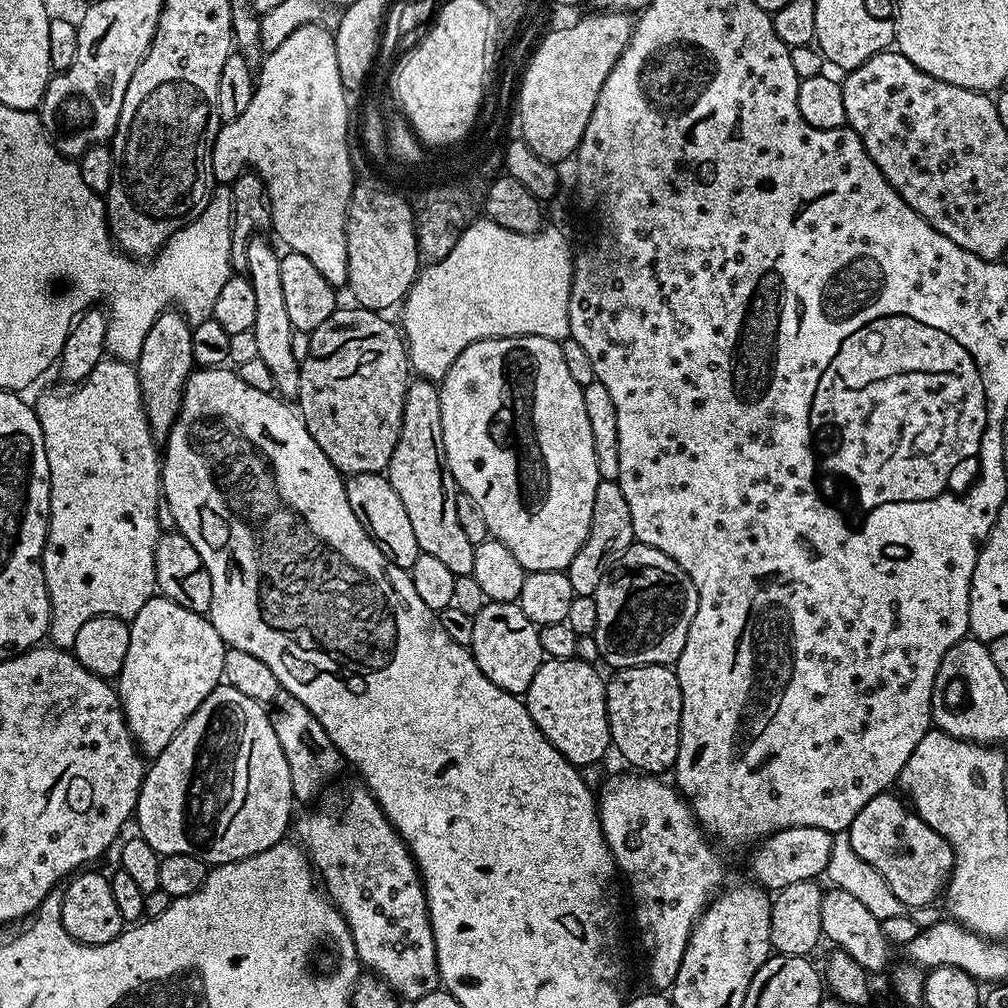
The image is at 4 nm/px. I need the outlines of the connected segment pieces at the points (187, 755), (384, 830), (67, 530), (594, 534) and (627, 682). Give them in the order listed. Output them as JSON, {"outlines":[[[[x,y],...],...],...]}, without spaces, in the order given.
{"outlines":[[[[221,682],[205,698],[202,706],[198,706],[198,710],[194,710],[194,714],[190,714],[190,718],[181,726],[178,734],[174,734],[174,738],[170,738],[166,750],[162,750],[147,765],[136,803],[134,824],[140,827],[137,828],[139,835],[143,836],[144,841],[155,852],[160,853],[161,857],[176,854],[193,855],[194,858],[203,860],[206,865],[215,866],[245,860],[254,854],[262,854],[262,850],[270,850],[270,846],[281,843],[287,837],[284,836],[287,832],[289,835],[290,825],[294,820],[292,804],[294,805],[294,797],[290,782],[290,766],[286,766],[286,754],[282,754],[278,734],[274,734],[269,709],[265,705],[259,704],[254,698],[246,698],[246,694],[242,694],[242,690],[234,690],[234,686],[230,686],[227,682]]],[[[357,786],[345,796],[327,796],[323,797],[325,800],[321,808],[304,812],[301,816],[299,813],[295,817],[294,836],[296,832],[295,839],[306,849],[323,891],[348,923],[357,960],[369,973],[382,979],[397,997],[406,998],[405,1001],[411,1002],[437,991],[440,971],[434,934],[428,917],[424,885],[420,882],[412,853],[367,788]]],[[[105,358],[90,370],[86,379],[67,389],[69,392],[48,392],[40,401],[35,401],[36,417],[40,420],[46,462],[50,466],[50,510],[48,511],[48,540],[44,544],[44,577],[48,587],[48,597],[52,603],[52,618],[48,622],[47,639],[55,647],[65,650],[75,649],[78,630],[85,622],[99,616],[116,616],[119,620],[131,621],[133,616],[146,606],[150,597],[157,595],[156,586],[156,542],[160,539],[160,502],[162,499],[162,460],[158,455],[158,444],[148,427],[147,414],[144,412],[143,398],[139,390],[136,369],[127,360]]],[[[601,480],[598,490],[594,490],[594,510],[588,537],[571,562],[573,593],[580,595],[581,592],[582,595],[591,597],[594,592],[593,586],[600,581],[604,569],[617,556],[622,555],[635,540],[630,505],[626,502],[626,494],[622,494],[622,486],[615,480]]],[[[639,664],[622,668],[607,677],[606,714],[612,744],[644,774],[664,774],[676,763],[680,745],[682,690],[678,686],[675,667],[666,664]]]]}

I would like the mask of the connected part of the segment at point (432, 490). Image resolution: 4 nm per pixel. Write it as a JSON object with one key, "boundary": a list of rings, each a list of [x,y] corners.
{"boundary":[[[432,382],[409,383],[404,404],[403,431],[406,438],[398,442],[386,475],[398,498],[402,498],[406,514],[410,514],[410,526],[414,526],[414,538],[418,538],[420,551],[438,558],[455,576],[470,576],[476,550],[470,538],[466,538],[462,526],[458,526],[458,489],[450,474],[444,443],[438,439],[439,430],[439,387]]]}

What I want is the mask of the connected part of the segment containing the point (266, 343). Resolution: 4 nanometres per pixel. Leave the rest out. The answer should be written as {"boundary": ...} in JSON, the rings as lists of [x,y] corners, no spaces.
{"boundary":[[[257,234],[249,240],[246,246],[246,262],[248,267],[246,275],[254,286],[258,305],[258,315],[254,318],[251,332],[258,345],[258,356],[266,362],[270,372],[274,374],[274,382],[279,395],[284,398],[299,397],[300,395],[300,362],[294,358],[294,331],[290,322],[290,314],[286,314],[286,301],[282,295],[282,266],[280,265],[281,253],[272,249],[268,240],[263,240],[263,235]]]}

